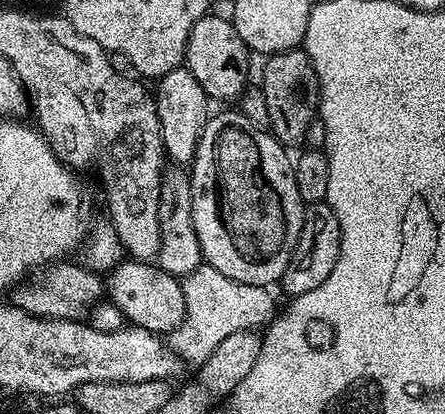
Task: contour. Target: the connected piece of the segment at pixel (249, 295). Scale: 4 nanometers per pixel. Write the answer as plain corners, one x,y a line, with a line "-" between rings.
201,264
193,273
186,275
182,284
185,316
182,324
169,335
169,349
184,363
192,364
203,362
209,356
209,352
217,348
215,326
239,326
239,314
247,314
247,306
263,306
263,292
268,288
229,280
229,276
221,276
217,268
206,264

